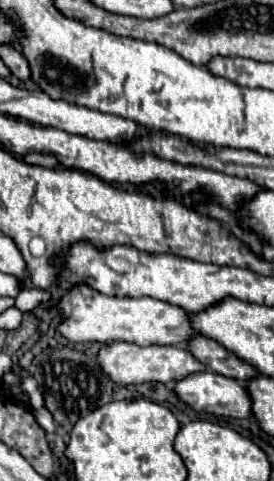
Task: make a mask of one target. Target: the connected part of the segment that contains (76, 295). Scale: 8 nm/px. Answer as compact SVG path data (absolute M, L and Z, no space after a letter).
M75 285L57 307L65 317L59 331L73 343L129 341L137 345L187 345L197 335L195 329L191 329L191 321L187 321L189 313L185 309L153 297L119 299L107 297L87 285Z

